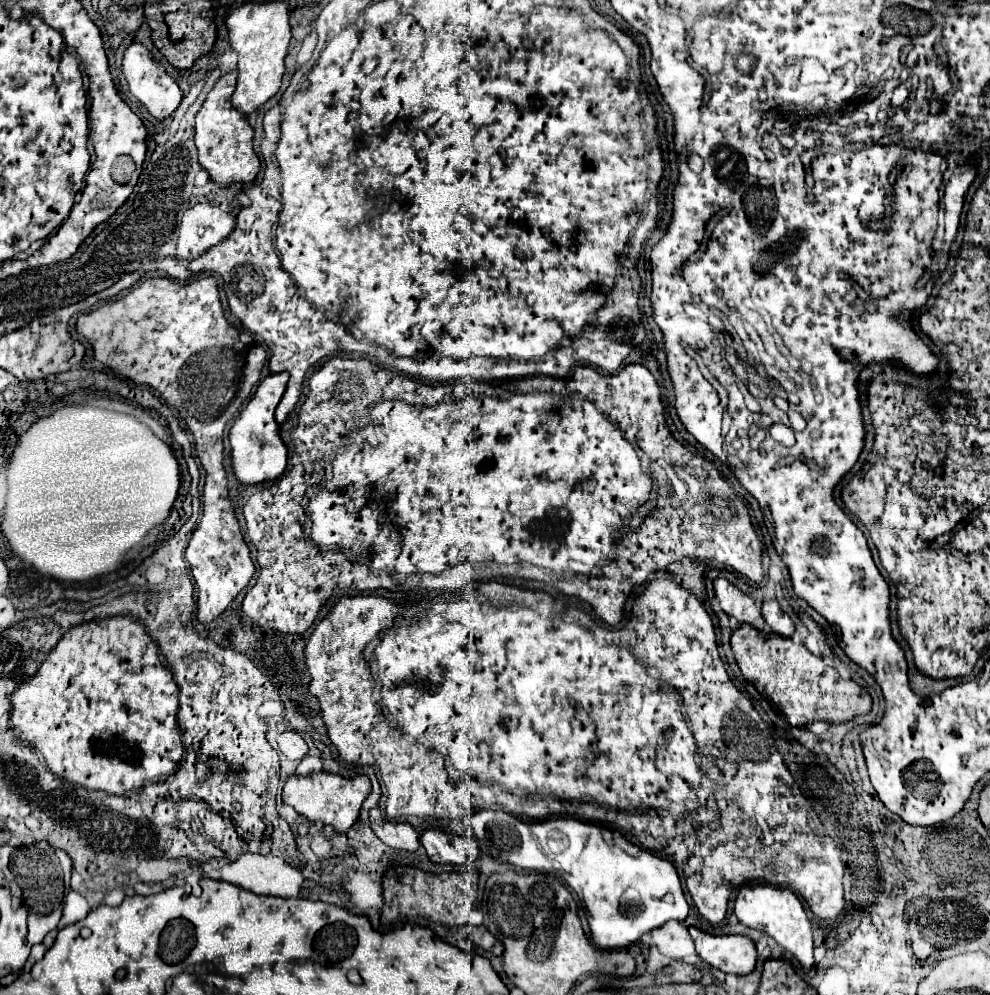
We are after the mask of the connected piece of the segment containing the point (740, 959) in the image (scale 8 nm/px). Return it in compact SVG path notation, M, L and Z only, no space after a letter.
M688 928L696 944L696 952L710 966L732 972L732 974L750 974L756 966L756 946L746 936L714 936L702 932L700 928Z

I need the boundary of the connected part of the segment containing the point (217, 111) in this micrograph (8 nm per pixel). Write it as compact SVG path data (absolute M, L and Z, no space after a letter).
M236 70L224 74L216 82L216 86L208 94L206 102L202 104L196 116L194 144L198 148L198 162L210 174L210 180L216 182L220 188L228 188L238 182L250 184L260 172L260 160L252 148L254 130L248 124L246 116L242 116L230 102L234 90L236 90Z

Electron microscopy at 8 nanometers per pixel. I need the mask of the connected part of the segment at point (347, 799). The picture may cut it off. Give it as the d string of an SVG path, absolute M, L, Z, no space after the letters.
M316 772L312 776L290 776L284 784L282 798L284 804L292 806L298 814L306 816L310 822L322 822L334 826L338 832L346 832L360 814L360 806L370 794L370 780L368 776L356 776L356 778L344 778L340 774L330 772Z

